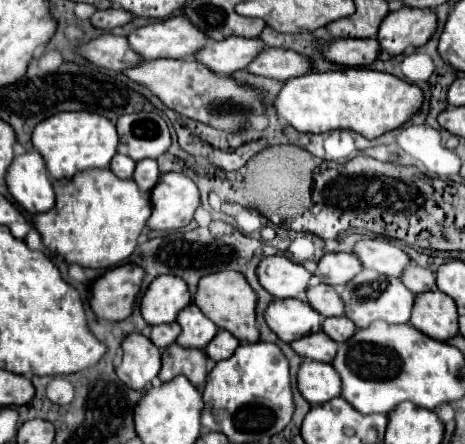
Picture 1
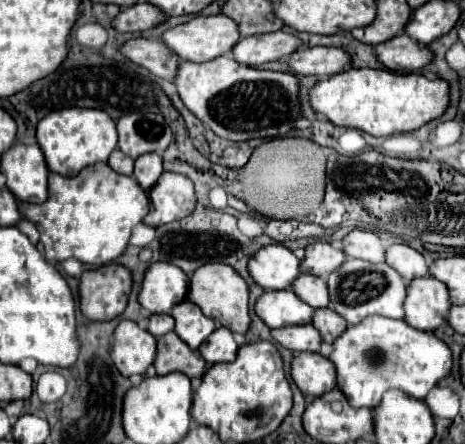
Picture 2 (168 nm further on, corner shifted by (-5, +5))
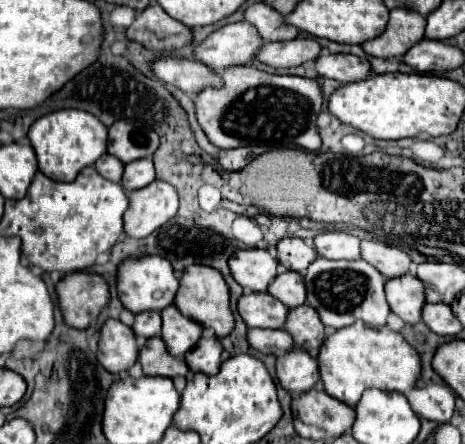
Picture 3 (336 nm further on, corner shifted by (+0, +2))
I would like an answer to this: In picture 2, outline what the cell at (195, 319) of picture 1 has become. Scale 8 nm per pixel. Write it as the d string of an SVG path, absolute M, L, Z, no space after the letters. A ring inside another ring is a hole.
M191 301L177 303L177 307L173 307L171 315L175 319L173 331L177 333L179 339L183 339L193 349L197 349L217 329L215 321L205 317L203 311Z

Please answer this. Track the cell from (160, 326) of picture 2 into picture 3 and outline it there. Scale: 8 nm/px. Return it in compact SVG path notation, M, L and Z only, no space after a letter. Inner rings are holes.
M140 312L140 314L136 314L136 322L134 322L132 330L140 338L160 336L160 330L162 330L160 312Z

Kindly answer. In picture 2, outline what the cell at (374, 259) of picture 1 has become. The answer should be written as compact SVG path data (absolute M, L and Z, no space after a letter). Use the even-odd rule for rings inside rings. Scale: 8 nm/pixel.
M353 229L341 239L341 249L347 257L363 259L369 263L385 261L385 245L377 233L365 229Z

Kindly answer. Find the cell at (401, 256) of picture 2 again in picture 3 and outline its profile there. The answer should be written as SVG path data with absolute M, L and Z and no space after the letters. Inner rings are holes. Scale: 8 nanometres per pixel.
M362 240L362 258L376 266L386 278L396 278L410 272L410 256L398 246L386 246L382 242Z

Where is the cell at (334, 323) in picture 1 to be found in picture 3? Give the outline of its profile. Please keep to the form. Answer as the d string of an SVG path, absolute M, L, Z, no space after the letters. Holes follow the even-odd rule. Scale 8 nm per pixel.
M308 304L298 306L296 310L290 310L288 326L284 328L296 338L296 346L304 348L310 354L318 354L320 346L326 340L326 328L322 320L318 312Z

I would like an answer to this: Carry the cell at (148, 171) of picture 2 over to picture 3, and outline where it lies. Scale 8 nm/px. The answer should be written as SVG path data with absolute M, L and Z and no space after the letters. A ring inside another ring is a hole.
M140 158L136 162L126 164L124 168L124 176L122 176L122 186L126 190L126 194L140 190L144 186L148 186L150 182L154 182L154 164L150 158Z

